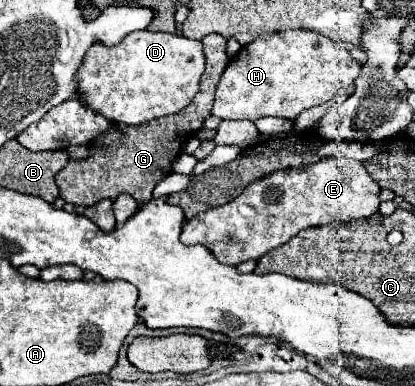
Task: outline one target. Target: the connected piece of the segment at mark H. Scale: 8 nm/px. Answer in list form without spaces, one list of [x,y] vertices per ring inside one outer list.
[[[287,30],[287,32],[273,32],[259,40],[253,40],[251,44],[243,46],[237,56],[229,60],[229,66],[225,68],[217,92],[215,92],[215,104],[211,114],[219,116],[221,120],[259,120],[263,116],[279,116],[295,120],[303,110],[309,110],[313,106],[321,106],[335,98],[341,88],[347,90],[355,78],[361,72],[361,64],[351,56],[349,48],[345,48],[343,42],[335,42],[327,36],[321,36],[311,30]]]

